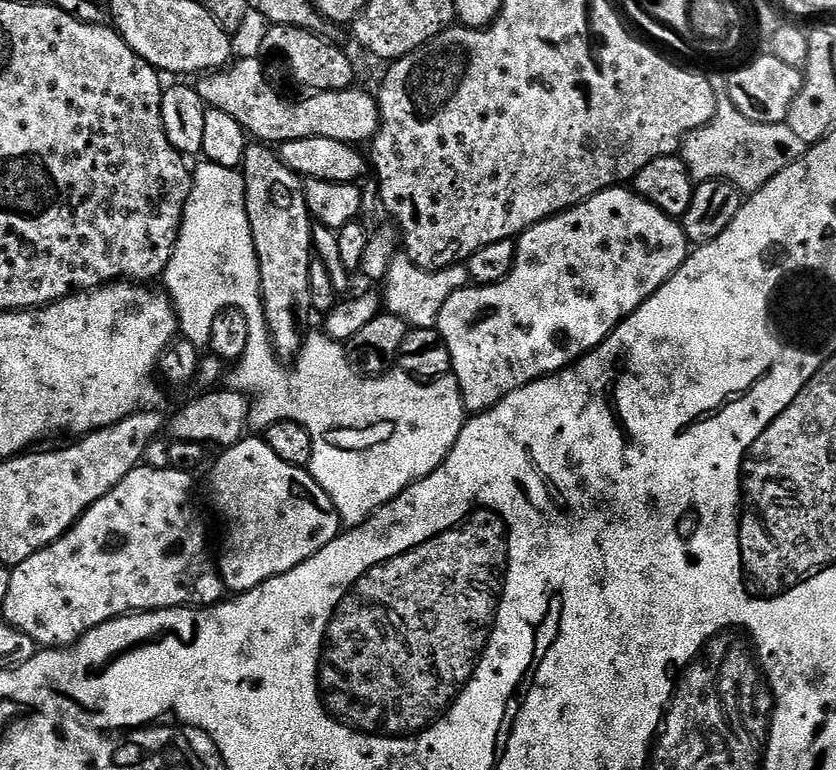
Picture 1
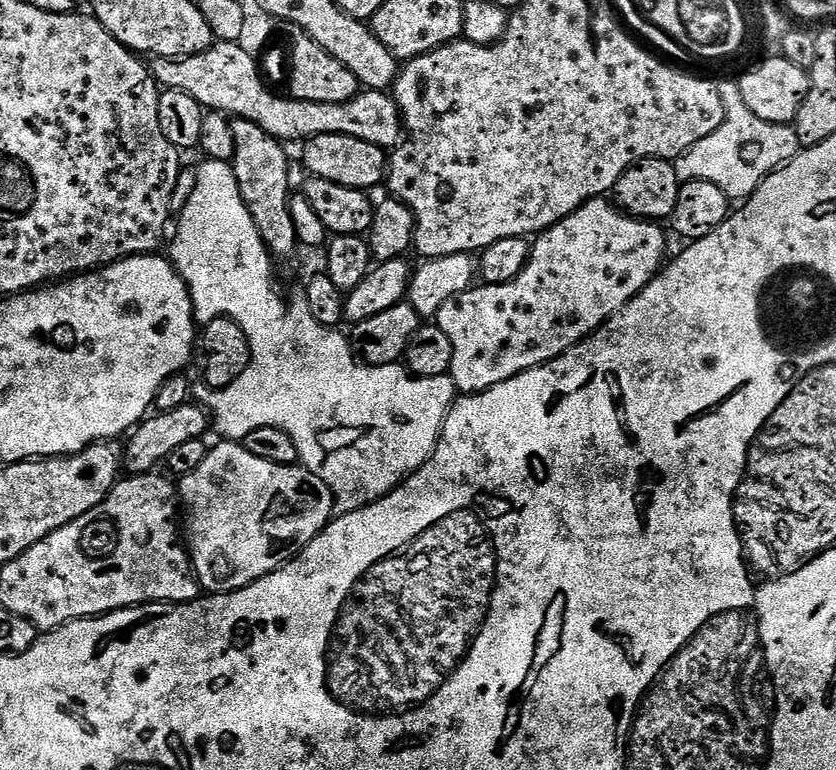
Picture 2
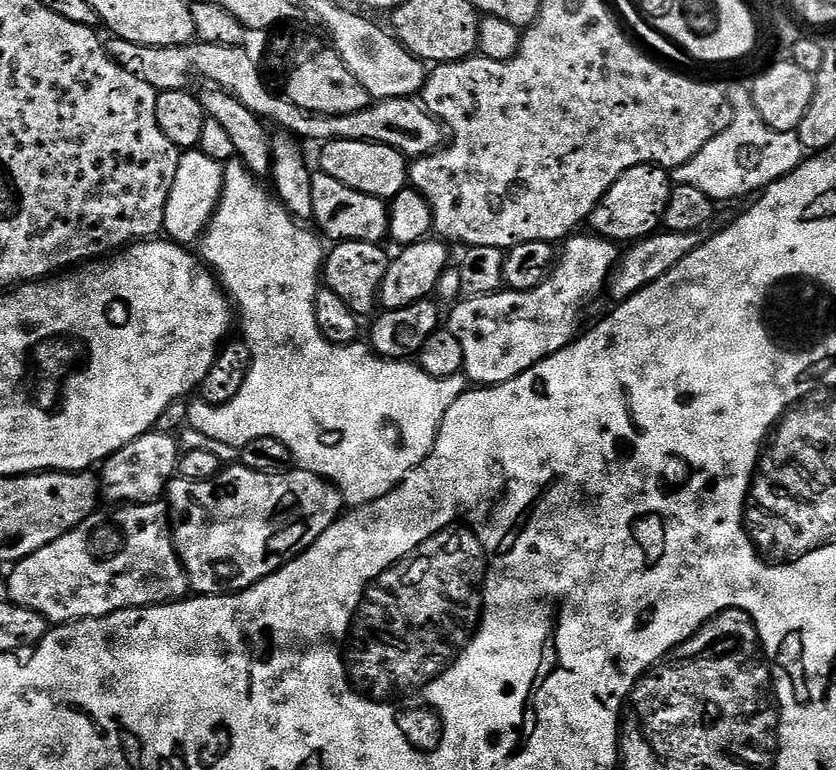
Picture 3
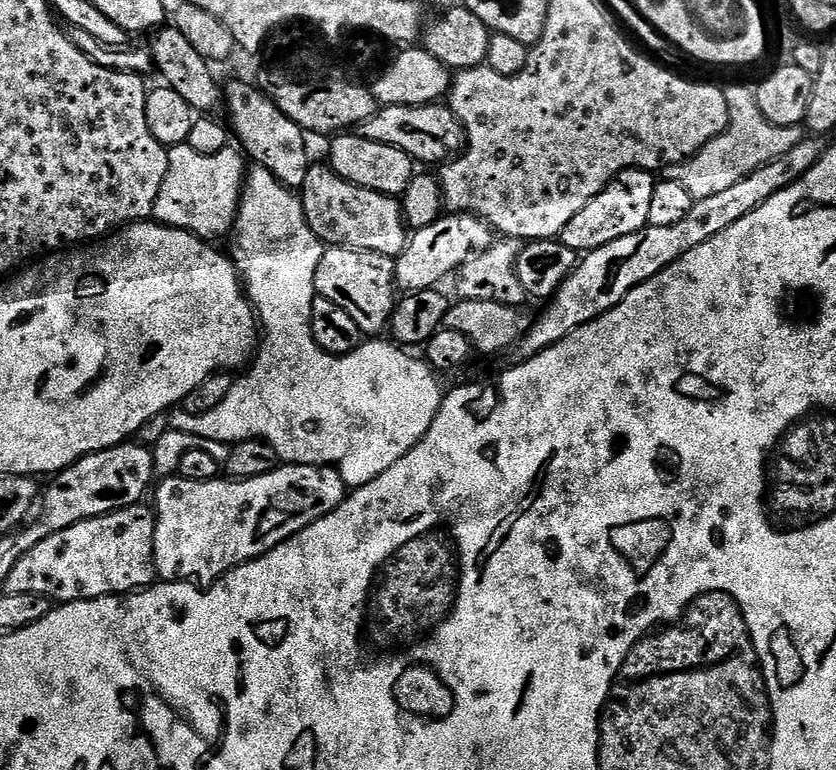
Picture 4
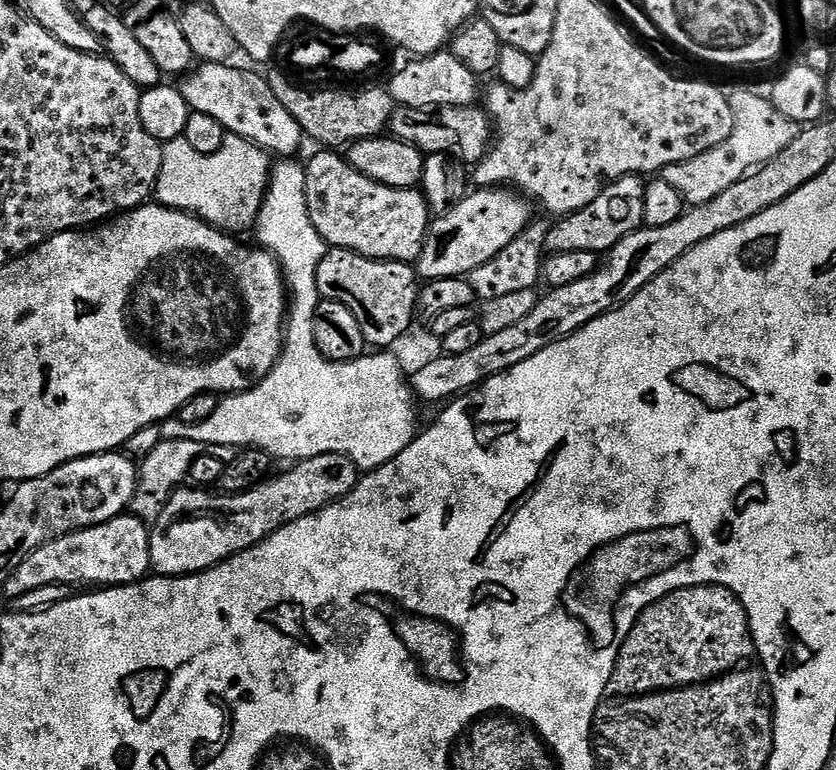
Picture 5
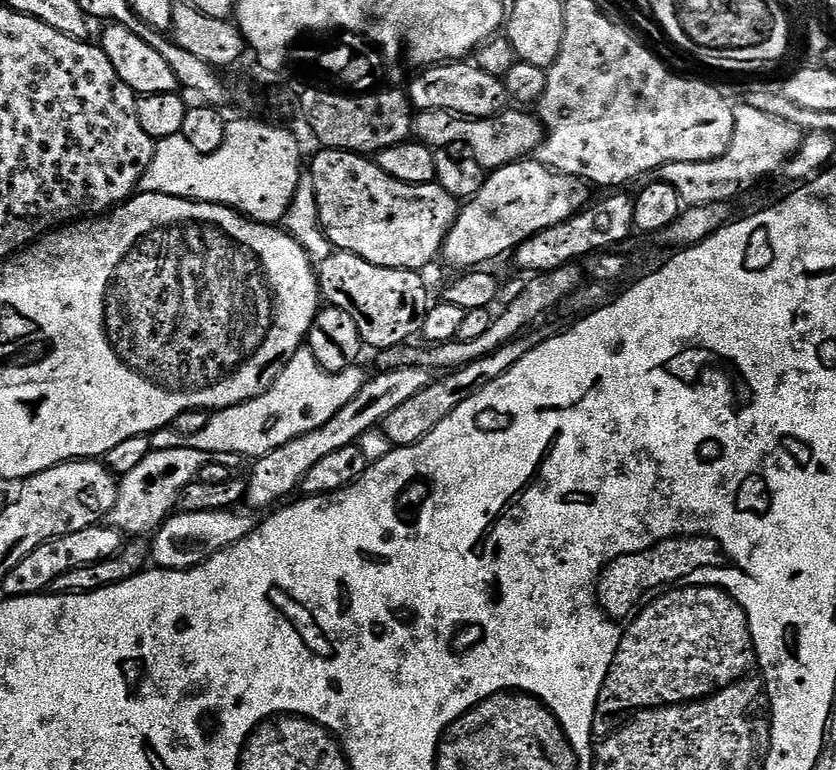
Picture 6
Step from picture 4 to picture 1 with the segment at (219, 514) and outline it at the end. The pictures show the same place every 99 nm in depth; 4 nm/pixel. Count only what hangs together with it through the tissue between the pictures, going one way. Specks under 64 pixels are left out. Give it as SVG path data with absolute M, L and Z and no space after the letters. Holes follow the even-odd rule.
M256 434L245 435L237 444L227 445L212 468L212 500L228 527L228 537L220 556L218 552L220 580L232 594L248 592L270 578L294 570L294 566L318 554L322 546L329 544L342 531L342 521L334 502L312 477L311 471L307 467L299 468L290 462L282 462L282 458L266 446L263 438L252 435Z

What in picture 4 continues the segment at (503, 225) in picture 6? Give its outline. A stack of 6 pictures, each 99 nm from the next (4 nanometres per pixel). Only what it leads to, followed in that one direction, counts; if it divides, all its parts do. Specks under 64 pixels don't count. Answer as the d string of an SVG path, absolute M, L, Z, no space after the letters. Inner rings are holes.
M466 212L441 215L430 226L415 229L408 245L395 257L396 283L405 293L436 288L443 276L456 274L468 259L482 254L491 247L493 241L492 225L479 216L469 216Z

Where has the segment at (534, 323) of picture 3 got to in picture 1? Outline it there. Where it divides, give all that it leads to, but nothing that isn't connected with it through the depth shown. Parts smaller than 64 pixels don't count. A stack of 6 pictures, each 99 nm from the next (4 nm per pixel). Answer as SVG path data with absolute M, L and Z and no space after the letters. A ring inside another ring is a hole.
M628 186L610 187L604 192L594 194L588 200L582 201L575 208L568 209L567 212L559 212L549 220L538 222L533 228L527 228L526 231L520 233L515 241L515 246L516 261L507 278L497 284L467 286L458 290L445 302L440 312L438 331L450 350L451 375L455 376L460 383L460 396L464 399L465 409L472 414L485 412L502 398L506 398L506 394L510 394L530 382L540 380L543 376L560 372L571 364L575 364L585 352L593 352L620 325L621 320L634 314L638 310L638 306L642 306L642 302L649 300L680 269L690 251L688 238L684 234L681 221L667 216L662 210L658 210L658 206L654 206Z

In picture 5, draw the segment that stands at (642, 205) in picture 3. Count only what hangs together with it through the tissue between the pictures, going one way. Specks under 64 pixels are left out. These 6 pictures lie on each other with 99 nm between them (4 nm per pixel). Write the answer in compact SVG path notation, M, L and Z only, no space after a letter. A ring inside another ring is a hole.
M624 176L620 180L613 180L607 188L603 188L582 210L573 212L571 216L559 217L553 223L549 232L547 251L569 252L570 250L590 250L597 254L607 254L622 238L644 224L642 202L644 201L645 181L640 176Z

